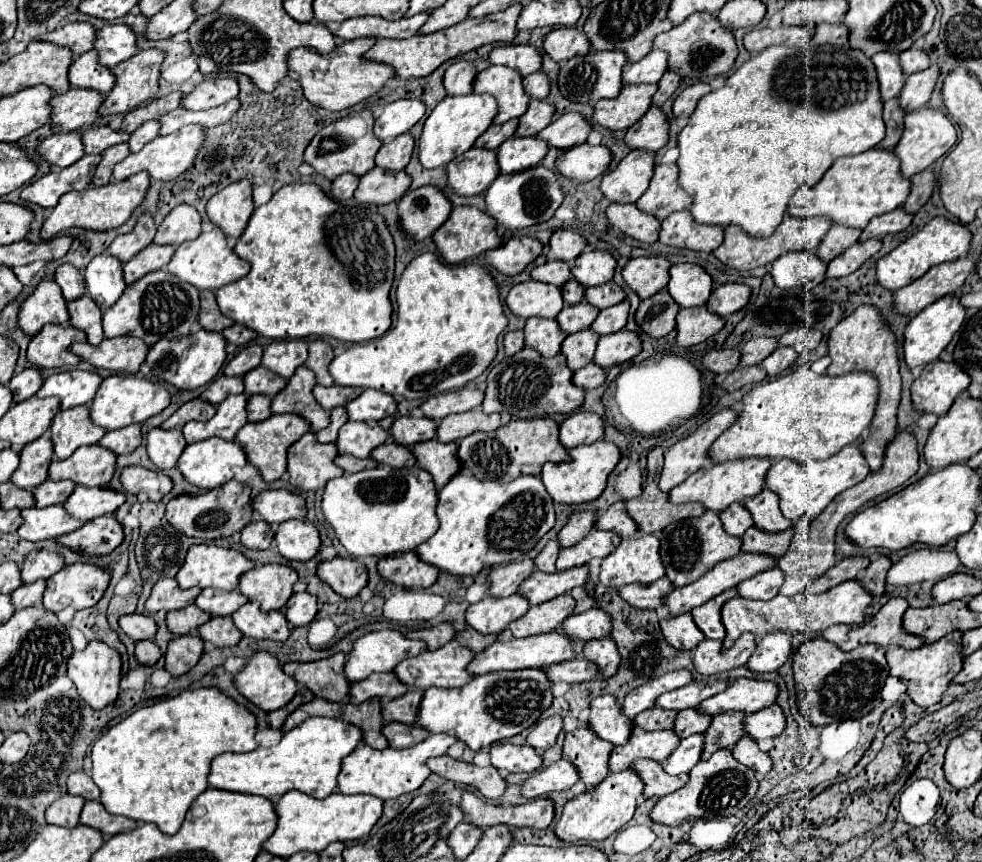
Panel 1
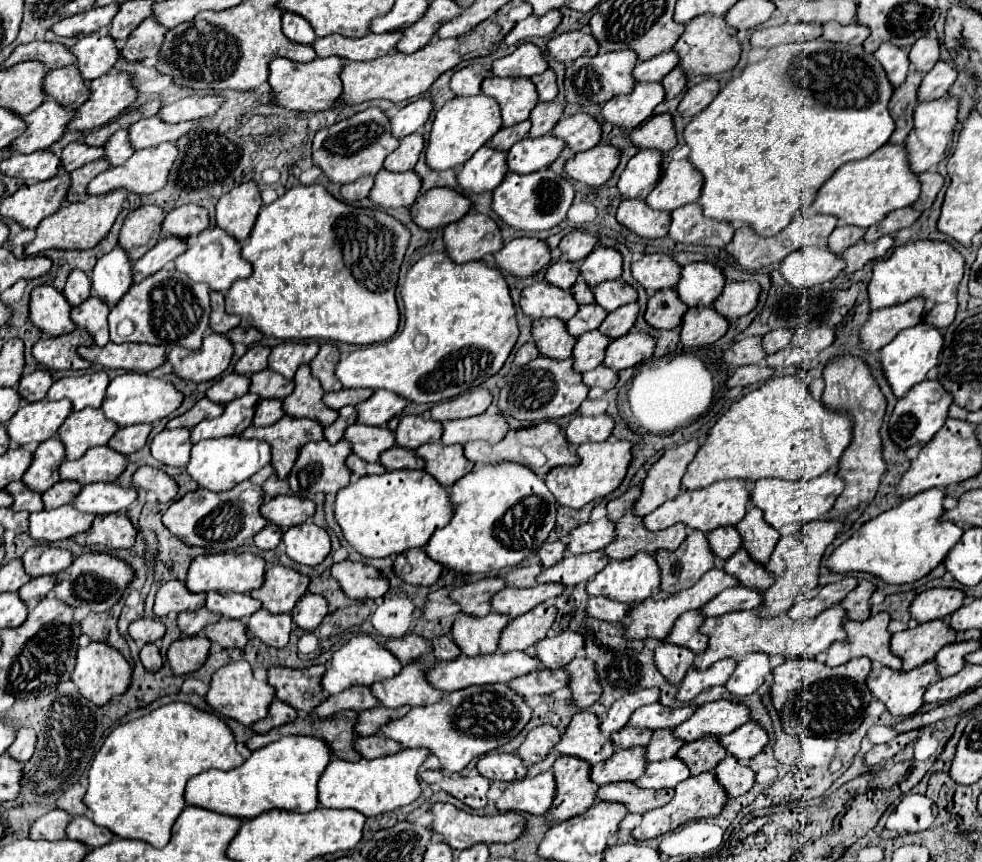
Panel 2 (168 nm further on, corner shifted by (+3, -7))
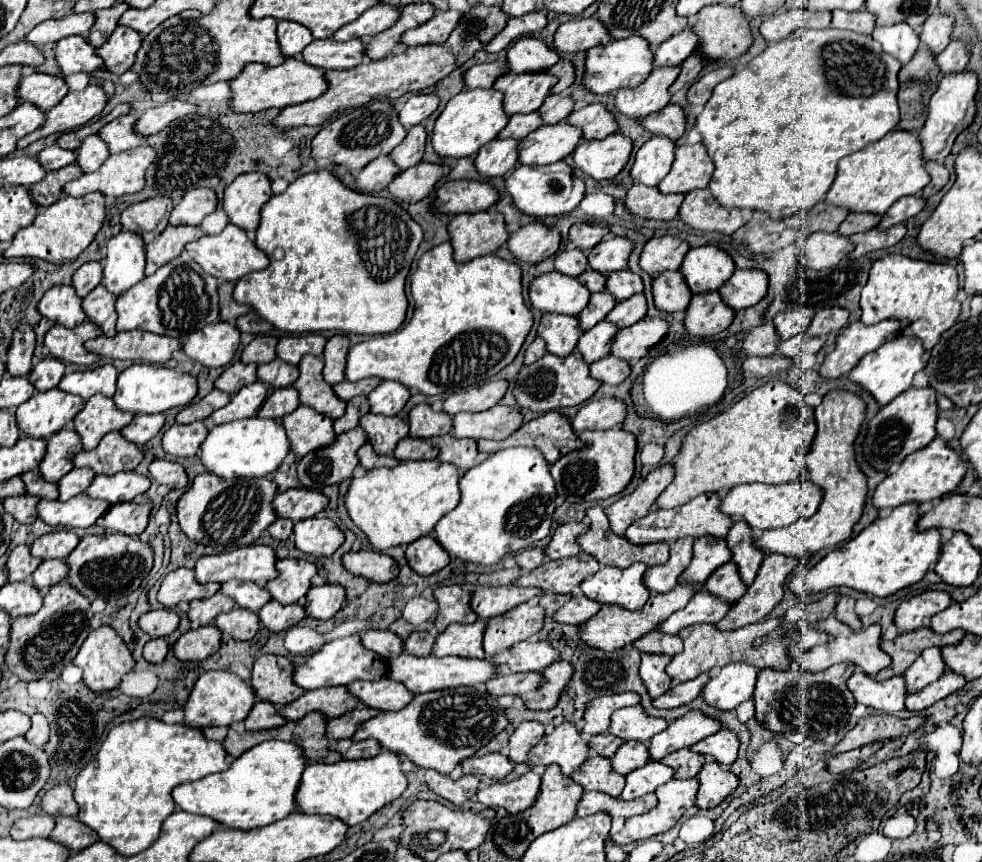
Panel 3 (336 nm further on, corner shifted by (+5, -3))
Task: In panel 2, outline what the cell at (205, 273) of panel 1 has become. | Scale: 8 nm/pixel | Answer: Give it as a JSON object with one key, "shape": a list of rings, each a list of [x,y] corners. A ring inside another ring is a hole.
{"shape":[[[218,226],[204,230],[196,238],[198,242],[194,242],[184,254],[180,254],[174,260],[174,264],[176,264],[176,270],[190,276],[190,280],[204,282],[210,286],[210,290],[226,292],[236,280],[248,278],[252,274],[252,264],[240,256],[240,244],[230,234],[226,234],[222,228],[216,227]]]}

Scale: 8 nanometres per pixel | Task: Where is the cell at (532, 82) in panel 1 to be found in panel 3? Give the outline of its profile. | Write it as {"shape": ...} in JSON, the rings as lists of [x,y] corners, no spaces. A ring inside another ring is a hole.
{"shape":[[[562,58],[562,60],[556,62],[548,72],[550,72],[552,76],[558,78],[558,84],[552,88],[554,94],[560,94],[562,90],[566,90],[568,86],[574,84],[576,74],[574,74],[574,64],[570,62],[570,58]]]}

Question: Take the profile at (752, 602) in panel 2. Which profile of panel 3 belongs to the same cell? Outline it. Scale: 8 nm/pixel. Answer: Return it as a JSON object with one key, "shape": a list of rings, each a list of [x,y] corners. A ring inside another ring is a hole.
{"shape":[[[698,590],[692,600],[682,610],[666,618],[658,626],[658,630],[672,636],[692,624],[716,624],[716,620],[724,618],[724,612],[728,612],[728,608],[728,604],[720,604],[720,600],[716,600],[716,596],[712,596],[710,592]]]}

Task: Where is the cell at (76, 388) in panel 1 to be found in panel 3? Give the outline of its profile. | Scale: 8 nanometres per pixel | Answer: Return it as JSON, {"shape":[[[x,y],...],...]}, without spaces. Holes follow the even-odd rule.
{"shape":[[[104,364],[94,370],[84,370],[84,372],[74,372],[74,374],[64,376],[58,388],[64,392],[76,394],[82,400],[88,400],[90,396],[98,392],[106,396],[114,396],[116,378],[118,378],[118,370],[112,364]]]}

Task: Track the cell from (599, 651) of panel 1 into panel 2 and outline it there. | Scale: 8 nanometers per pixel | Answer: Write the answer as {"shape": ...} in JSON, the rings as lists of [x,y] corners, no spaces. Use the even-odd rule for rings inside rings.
{"shape":[[[578,656],[566,666],[566,670],[570,672],[568,686],[572,688],[574,702],[580,708],[592,706],[602,694],[602,686],[598,682],[598,672],[596,672],[596,662],[586,656]]]}

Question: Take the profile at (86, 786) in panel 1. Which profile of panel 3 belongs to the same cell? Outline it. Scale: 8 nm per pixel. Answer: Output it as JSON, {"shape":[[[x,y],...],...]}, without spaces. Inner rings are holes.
{"shape":[[[68,784],[54,786],[42,798],[42,810],[50,816],[76,816],[76,800]]]}

